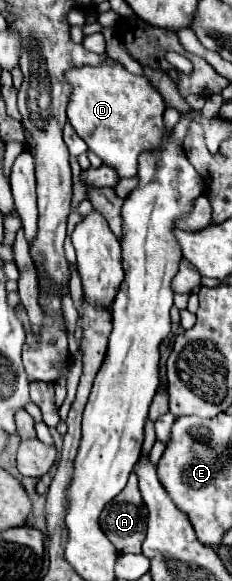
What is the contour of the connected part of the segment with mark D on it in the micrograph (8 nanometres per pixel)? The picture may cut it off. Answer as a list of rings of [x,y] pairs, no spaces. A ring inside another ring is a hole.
[[[105,59],[97,67],[83,65],[69,69],[65,81],[71,87],[67,119],[89,149],[119,171],[121,177],[137,175],[137,157],[143,151],[159,149],[163,137],[163,97],[145,77],[129,73],[121,63]]]

